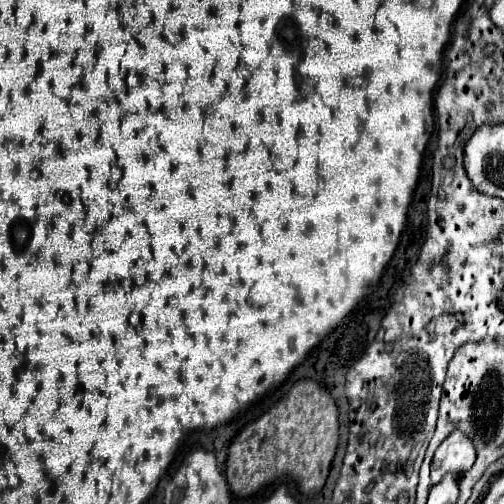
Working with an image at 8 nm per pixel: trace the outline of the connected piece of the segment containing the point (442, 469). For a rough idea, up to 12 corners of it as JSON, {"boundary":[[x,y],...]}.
{"boundary":[[453,432],[431,462],[431,484],[463,476],[475,462],[473,444]]}

